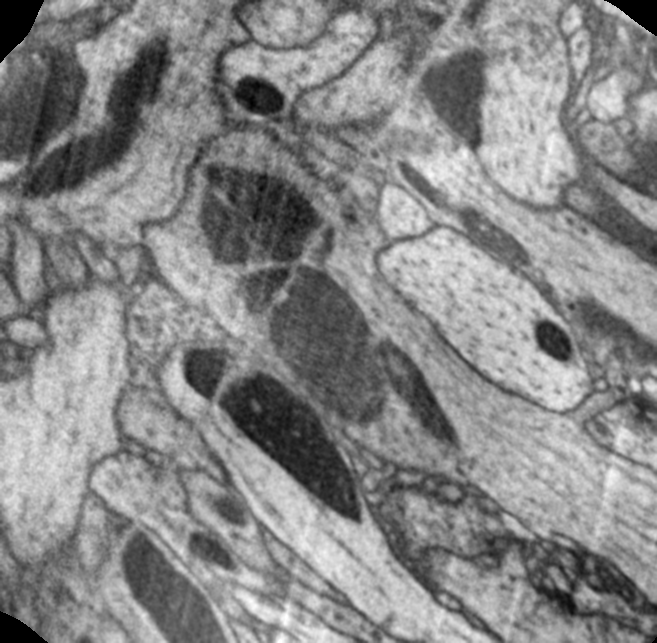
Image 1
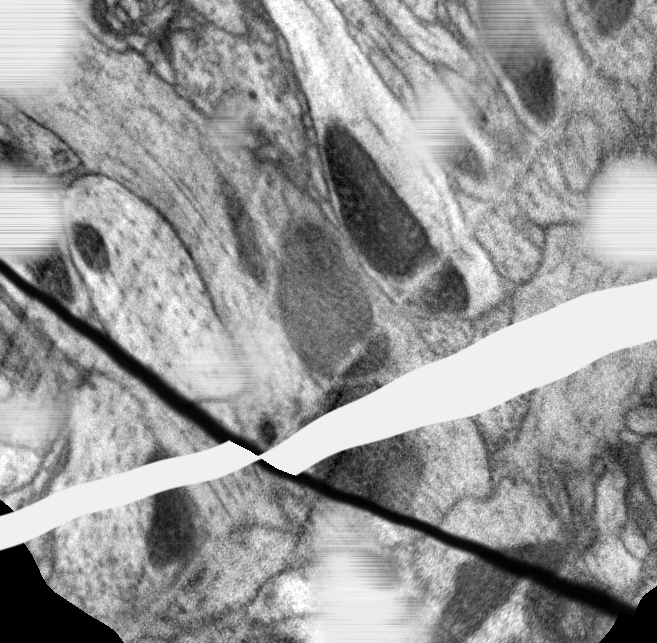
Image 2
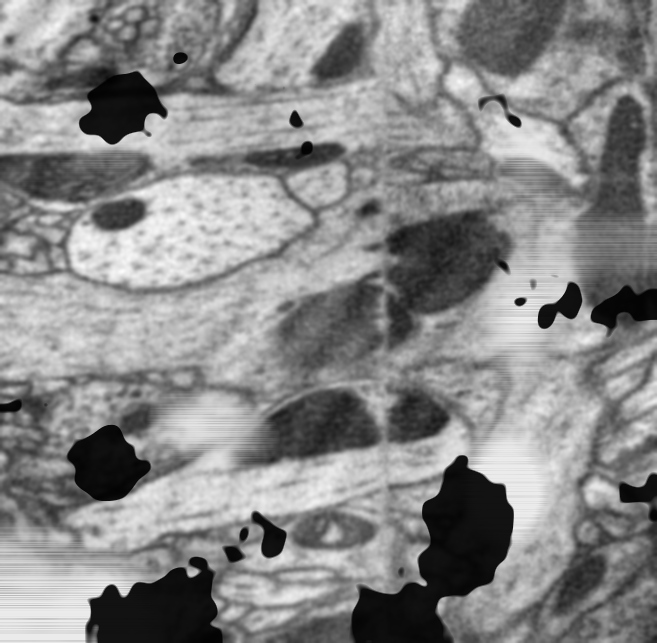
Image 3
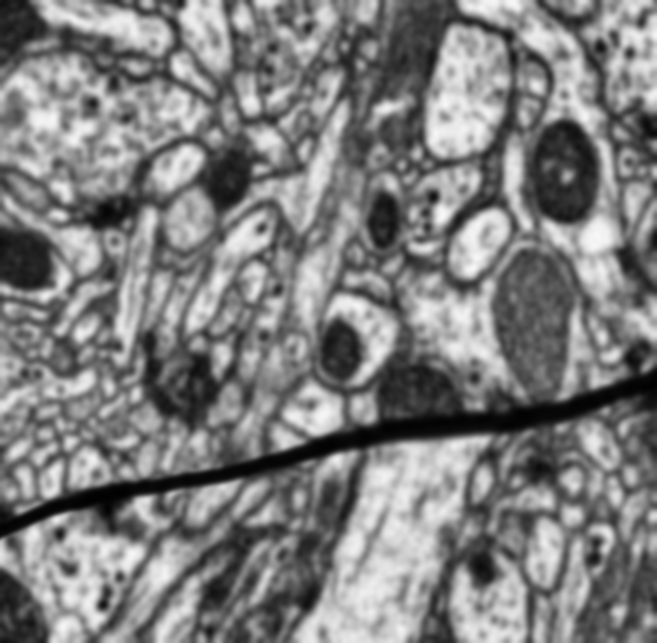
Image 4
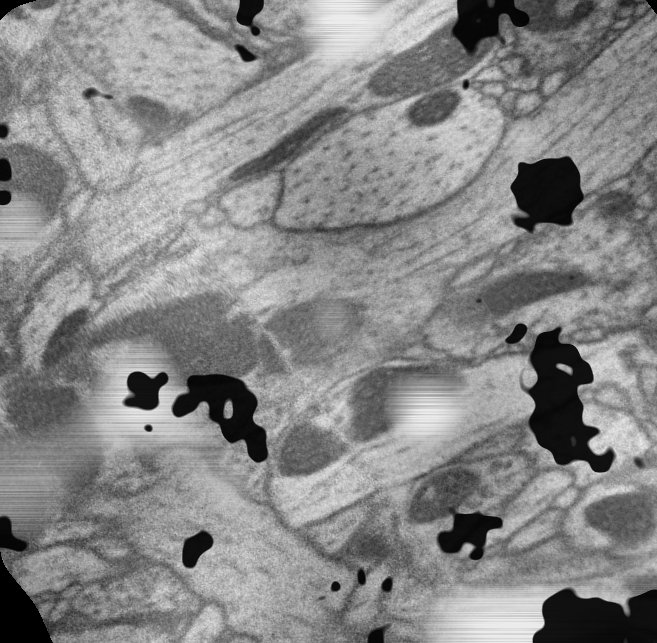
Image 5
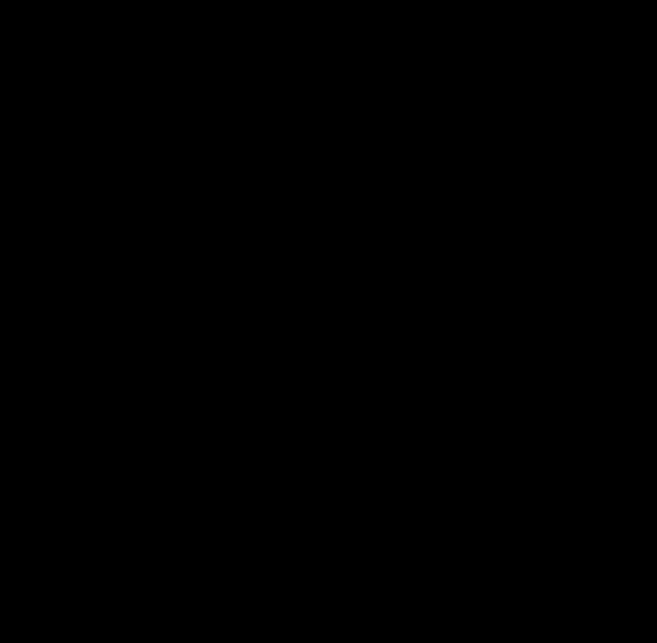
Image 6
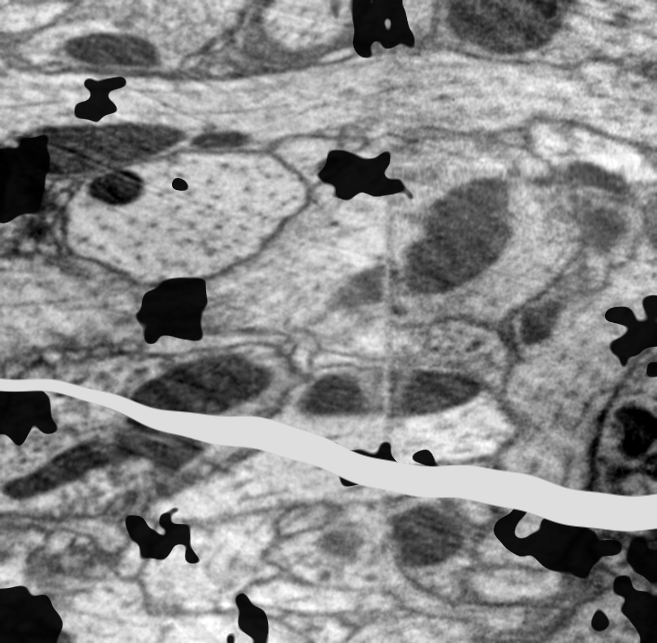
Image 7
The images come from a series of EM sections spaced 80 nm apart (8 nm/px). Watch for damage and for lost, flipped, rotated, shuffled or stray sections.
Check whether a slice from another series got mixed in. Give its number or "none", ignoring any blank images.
4

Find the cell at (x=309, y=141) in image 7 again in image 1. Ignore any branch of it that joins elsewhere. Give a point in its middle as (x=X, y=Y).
(x=399, y=214)

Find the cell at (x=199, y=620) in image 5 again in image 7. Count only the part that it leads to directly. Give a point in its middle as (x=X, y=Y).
(x=643, y=488)

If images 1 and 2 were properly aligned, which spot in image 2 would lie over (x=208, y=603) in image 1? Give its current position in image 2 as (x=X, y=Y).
(x=485, y=45)

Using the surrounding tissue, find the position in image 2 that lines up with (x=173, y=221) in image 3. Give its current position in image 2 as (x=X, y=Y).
(x=131, y=283)

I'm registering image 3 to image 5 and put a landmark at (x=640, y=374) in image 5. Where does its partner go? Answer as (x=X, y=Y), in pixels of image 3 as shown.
(x=108, y=549)

